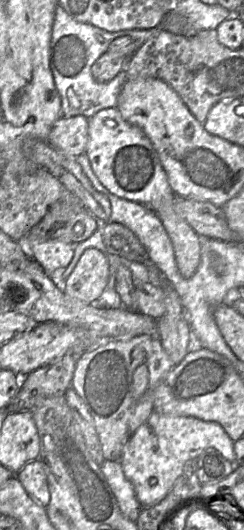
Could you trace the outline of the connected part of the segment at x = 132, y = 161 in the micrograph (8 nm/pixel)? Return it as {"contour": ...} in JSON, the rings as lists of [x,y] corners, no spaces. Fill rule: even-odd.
{"contour":[[[116,107],[103,109],[88,118],[89,141],[86,155],[91,167],[102,183],[112,194],[128,201],[136,202],[151,208],[161,219],[172,242],[176,265],[184,278],[190,278],[200,263],[200,237],[174,210],[176,194],[171,189],[167,174],[150,139],[137,126],[123,119]]]}

